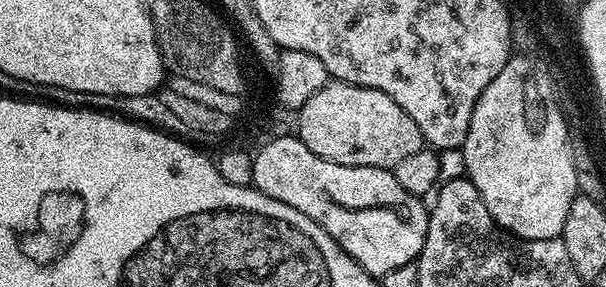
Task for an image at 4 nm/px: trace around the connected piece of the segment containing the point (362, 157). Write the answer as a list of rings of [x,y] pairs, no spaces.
[[[329,80],[298,111],[298,136],[314,155],[343,165],[395,170],[402,159],[425,148],[420,125],[406,115],[404,106],[381,89],[362,87],[351,81]]]

